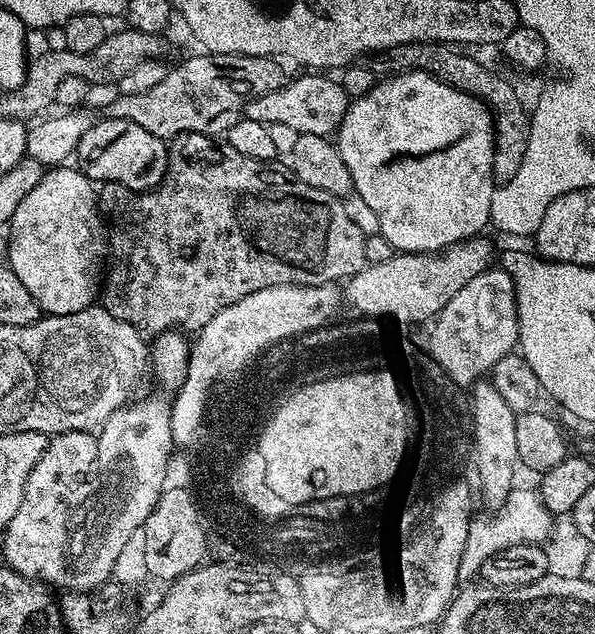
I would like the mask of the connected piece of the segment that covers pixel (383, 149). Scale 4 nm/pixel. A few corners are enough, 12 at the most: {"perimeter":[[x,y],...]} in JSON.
{"perimeter":[[420,70],[336,145],[380,234],[441,252],[491,225],[490,107]]}

